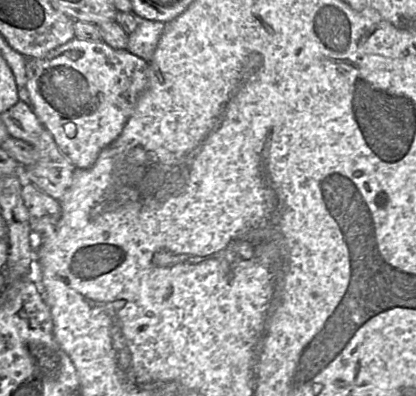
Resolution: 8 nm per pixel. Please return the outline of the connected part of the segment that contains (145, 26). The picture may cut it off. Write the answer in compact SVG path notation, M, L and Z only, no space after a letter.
M138 19L135 32L128 35L126 49L149 63L164 30L165 24L163 22Z

